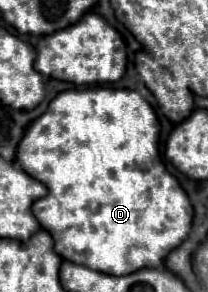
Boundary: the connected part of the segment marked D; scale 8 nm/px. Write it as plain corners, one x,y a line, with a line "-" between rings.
86,87
86,89
68,89
68,91
58,93
50,101
48,111
36,121
32,121
30,127
26,129
18,145
16,161
28,175
32,175
34,179
40,179
40,183
44,183
48,189
48,195
38,199
32,205
32,213
36,215
42,229
46,229
52,235
54,251
62,259
68,259
72,263
84,263
84,267
92,267
92,271
104,271
108,275
128,275
142,267
162,267
166,255
188,237
188,231
192,226
192,205
188,201
186,191
180,187
176,179
162,179
168,175
168,171
162,165
162,157
158,151
158,119
150,103
138,91
110,89
110,87

